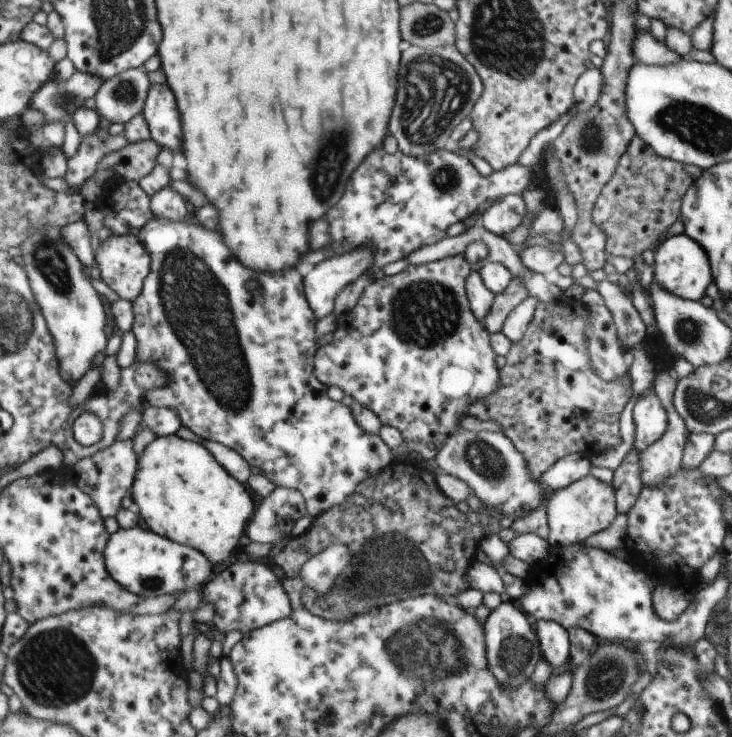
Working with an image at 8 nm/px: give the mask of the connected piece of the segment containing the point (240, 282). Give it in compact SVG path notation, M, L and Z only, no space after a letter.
M154 215L153 220L139 235L143 244L147 246L153 259L153 272L144 282L142 294L134 301L136 323L133 332L139 342L136 361L154 362L160 369L169 373L171 384L165 388L156 388L148 392L148 400L154 407L171 407L177 409L181 415L184 427L193 431L206 441L217 441L236 450L250 467L259 468L276 487L287 487L298 490L306 498L307 514L312 518L340 505L350 498L356 488L370 476L386 470L393 460L393 451L387 446L383 438L363 430L354 419L351 408L341 402L334 402L328 398L326 385L317 380L314 373L314 360L318 351L318 335L316 324L318 318L307 301L306 290L303 288L303 277L295 267L279 272L250 270L248 266L236 257L234 250L226 244L222 232L205 228L196 222L174 221Z

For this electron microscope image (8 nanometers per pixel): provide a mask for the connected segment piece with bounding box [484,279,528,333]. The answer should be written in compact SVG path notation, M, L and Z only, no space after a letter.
M512 279L510 285L502 293L495 294L494 304L484 320L488 332L501 332L504 320L527 297L526 288L519 279Z

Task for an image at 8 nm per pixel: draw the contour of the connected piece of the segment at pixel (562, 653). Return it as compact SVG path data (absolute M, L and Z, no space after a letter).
M554 621L537 622L537 638L543 649L544 659L553 668L570 662L569 633Z

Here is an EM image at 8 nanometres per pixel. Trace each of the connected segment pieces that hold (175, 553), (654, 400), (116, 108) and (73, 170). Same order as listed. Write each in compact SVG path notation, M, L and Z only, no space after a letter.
M144 524L134 529L121 529L111 536L107 566L111 576L123 588L144 597L176 595L203 588L210 582L215 570L212 562L199 549L161 536Z
M653 388L640 397L633 407L636 425L634 448L638 452L647 451L648 447L663 439L668 429L668 414Z
M144 67L128 70L105 82L96 96L96 107L111 123L126 125L145 112L152 88L152 78Z
M96 134L83 138L83 142L73 158L69 160L69 172L65 180L72 191L80 191L82 186L96 174L98 164L106 156L126 149L130 144L127 136L108 136L103 140Z

